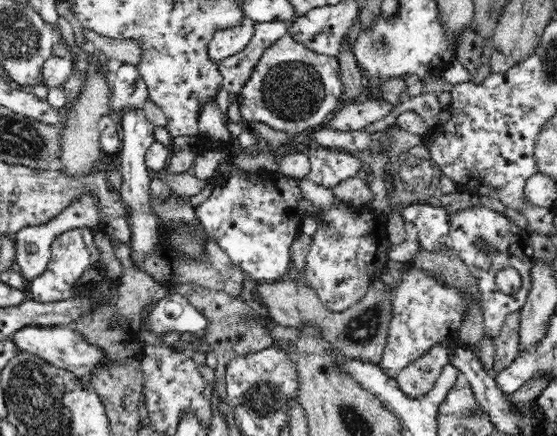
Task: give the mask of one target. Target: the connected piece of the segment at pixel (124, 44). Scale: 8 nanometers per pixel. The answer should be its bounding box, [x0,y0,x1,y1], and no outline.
[83,28,143,66]

